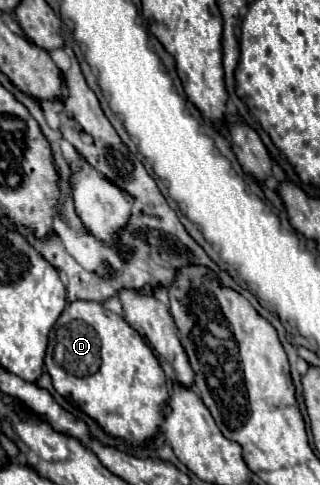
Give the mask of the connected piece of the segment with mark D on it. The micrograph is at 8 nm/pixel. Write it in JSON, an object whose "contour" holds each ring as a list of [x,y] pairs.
{"contour":[[[76,300],[64,308],[48,334],[44,366],[54,382],[56,392],[80,406],[80,410],[92,416],[108,434],[126,440],[130,434],[130,440],[134,444],[142,444],[160,428],[160,418],[164,416],[160,402],[168,398],[168,378],[146,340],[132,326],[128,326],[122,316],[106,310],[102,302]]]}

